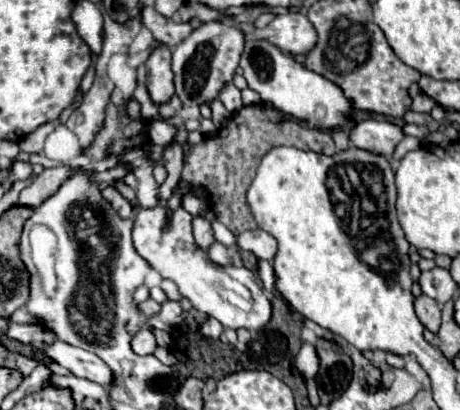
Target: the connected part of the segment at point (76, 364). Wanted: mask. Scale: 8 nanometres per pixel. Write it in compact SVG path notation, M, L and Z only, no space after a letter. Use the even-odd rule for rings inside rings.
M53 341L53 343L43 343L39 347L39 351L45 357L49 357L51 361L69 369L73 375L85 377L89 381L95 381L95 383L103 385L103 387L107 387L113 379L111 369L97 355L93 355L85 349L73 347L73 345L63 343L63 341Z

